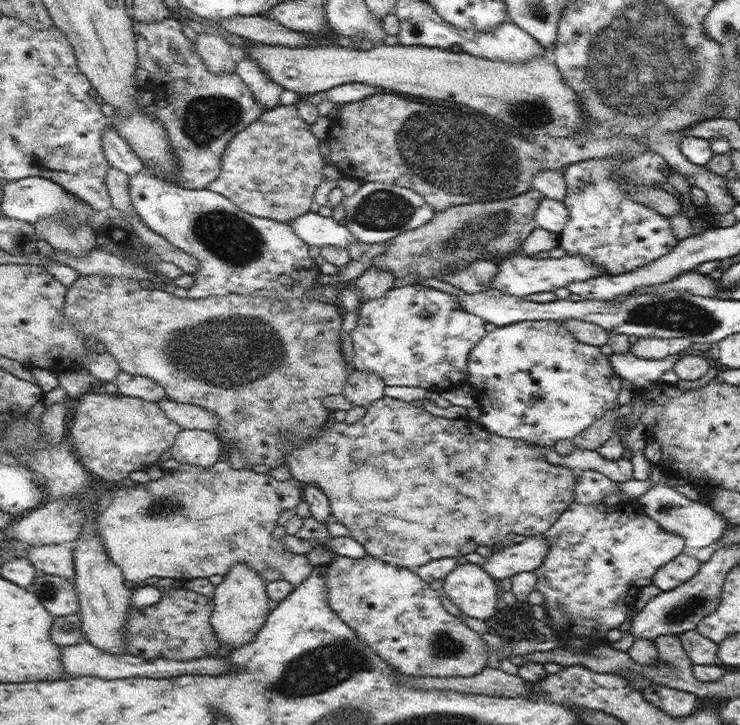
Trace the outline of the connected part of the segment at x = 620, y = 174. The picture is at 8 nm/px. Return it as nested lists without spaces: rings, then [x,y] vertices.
[[[643,150],[633,158],[607,156],[567,166],[563,174],[563,208],[569,210],[569,218],[559,234],[559,246],[567,252],[565,256],[589,258],[595,266],[603,268],[605,274],[621,276],[671,252],[671,248],[675,248],[679,242],[673,238],[669,218],[643,204],[637,204],[627,196],[633,188],[653,188],[659,182],[665,184],[669,170],[671,168],[663,162],[663,158],[649,150]]]

